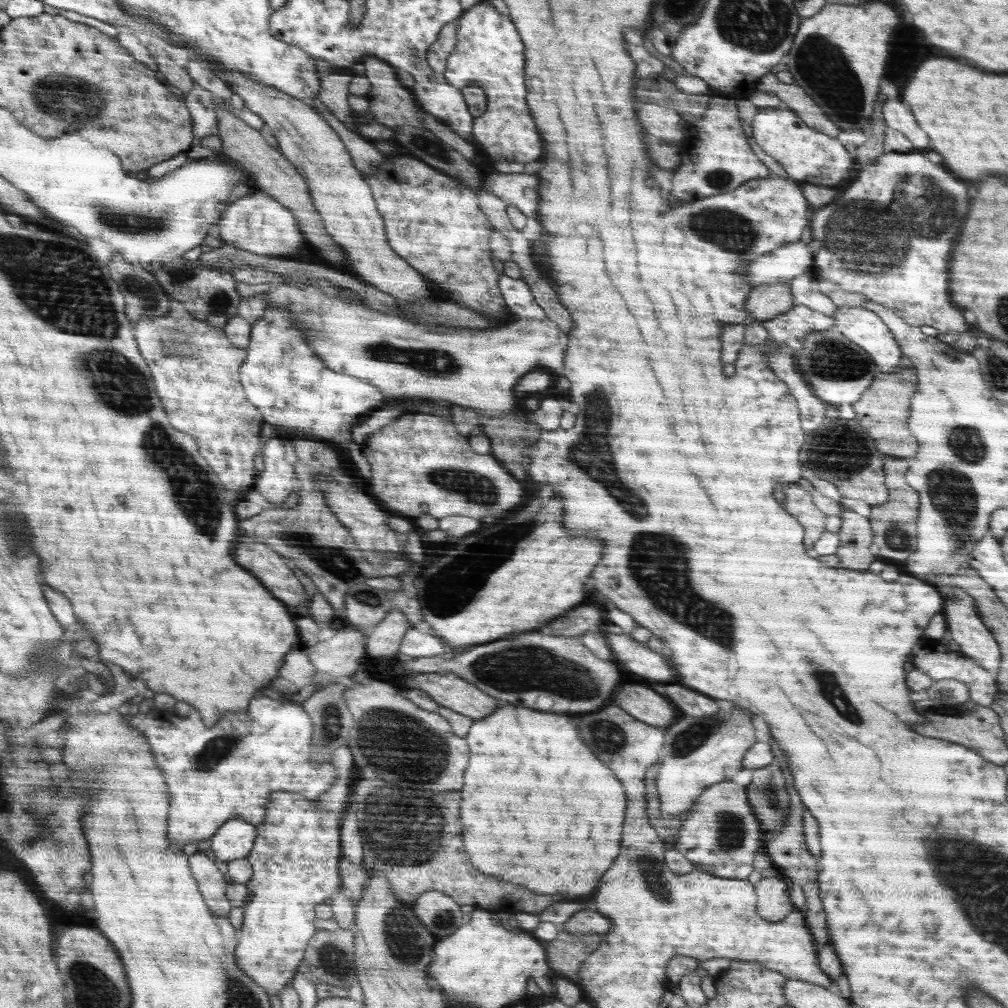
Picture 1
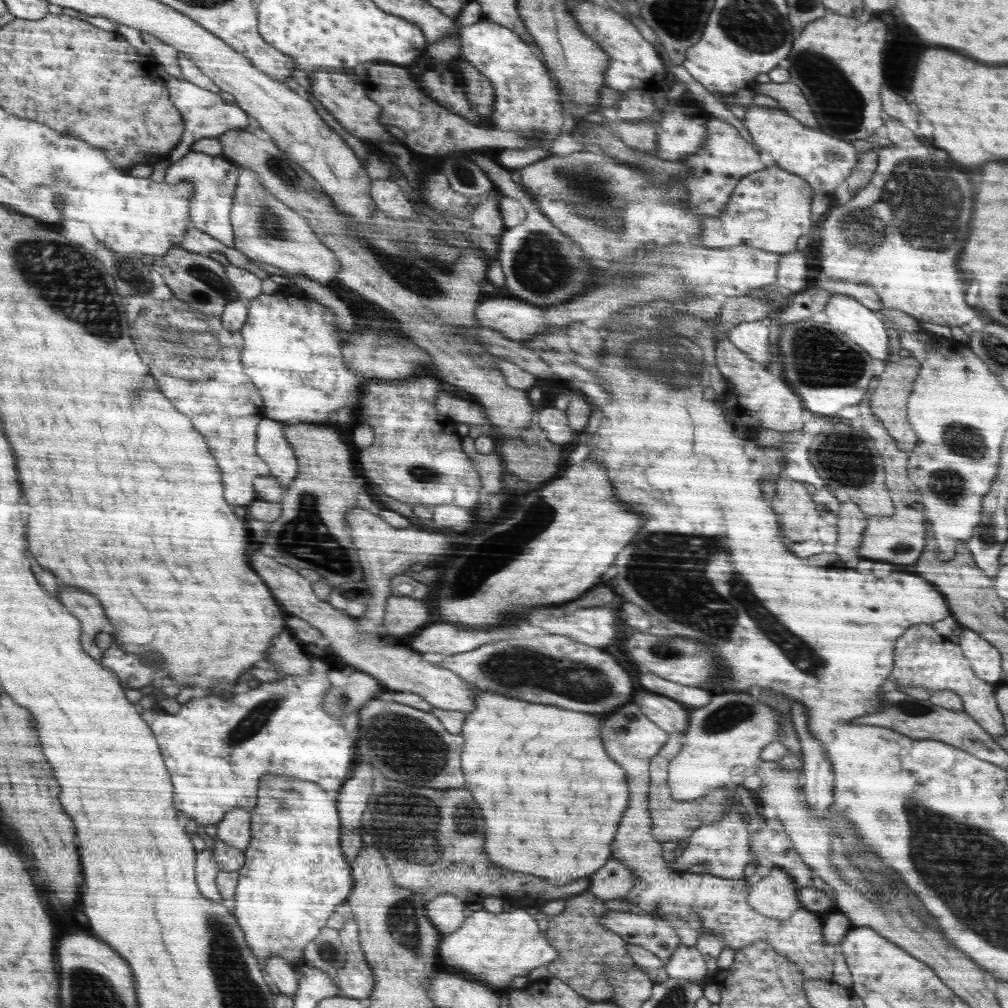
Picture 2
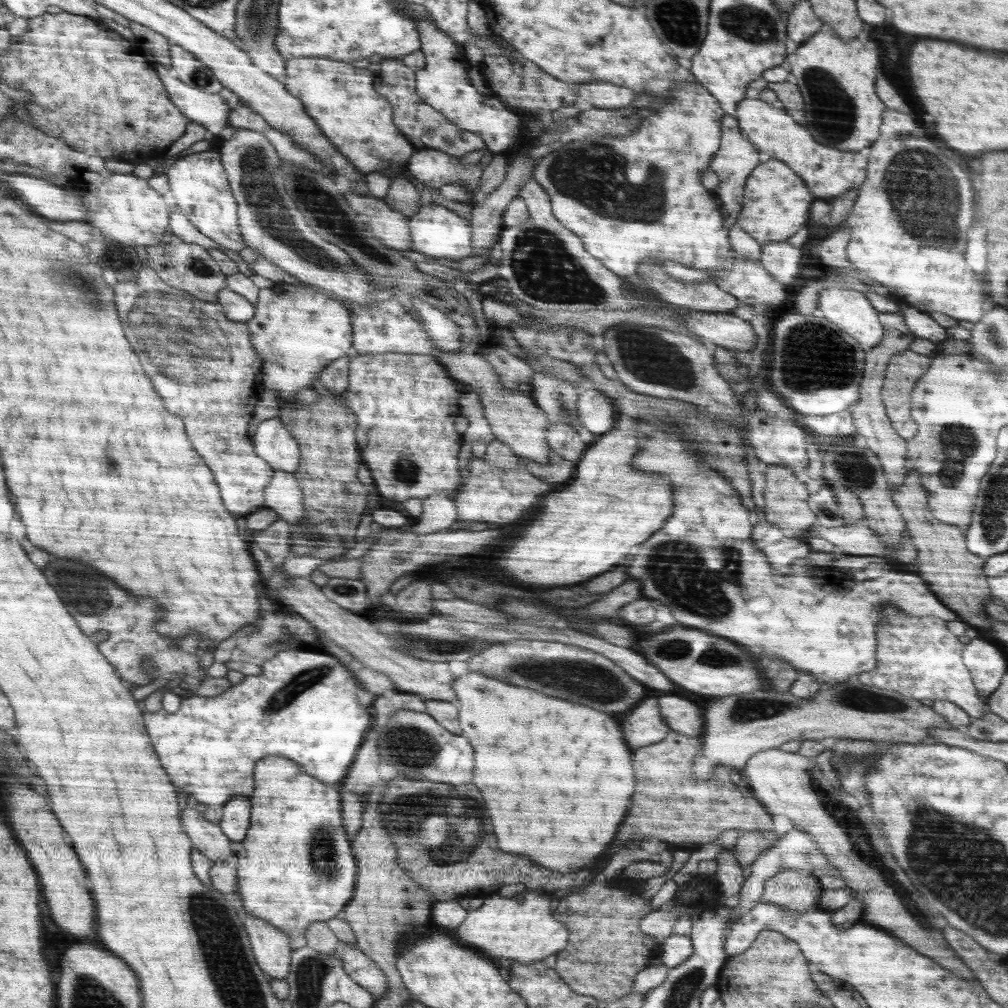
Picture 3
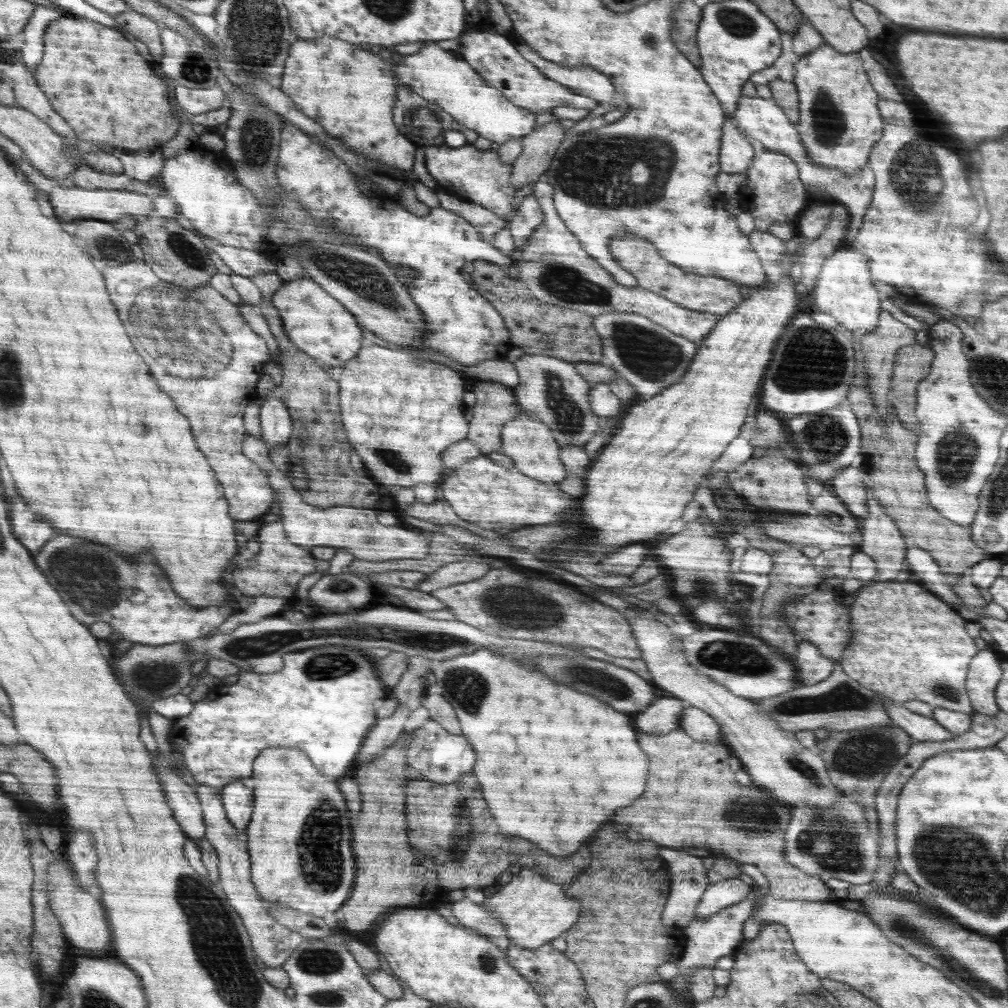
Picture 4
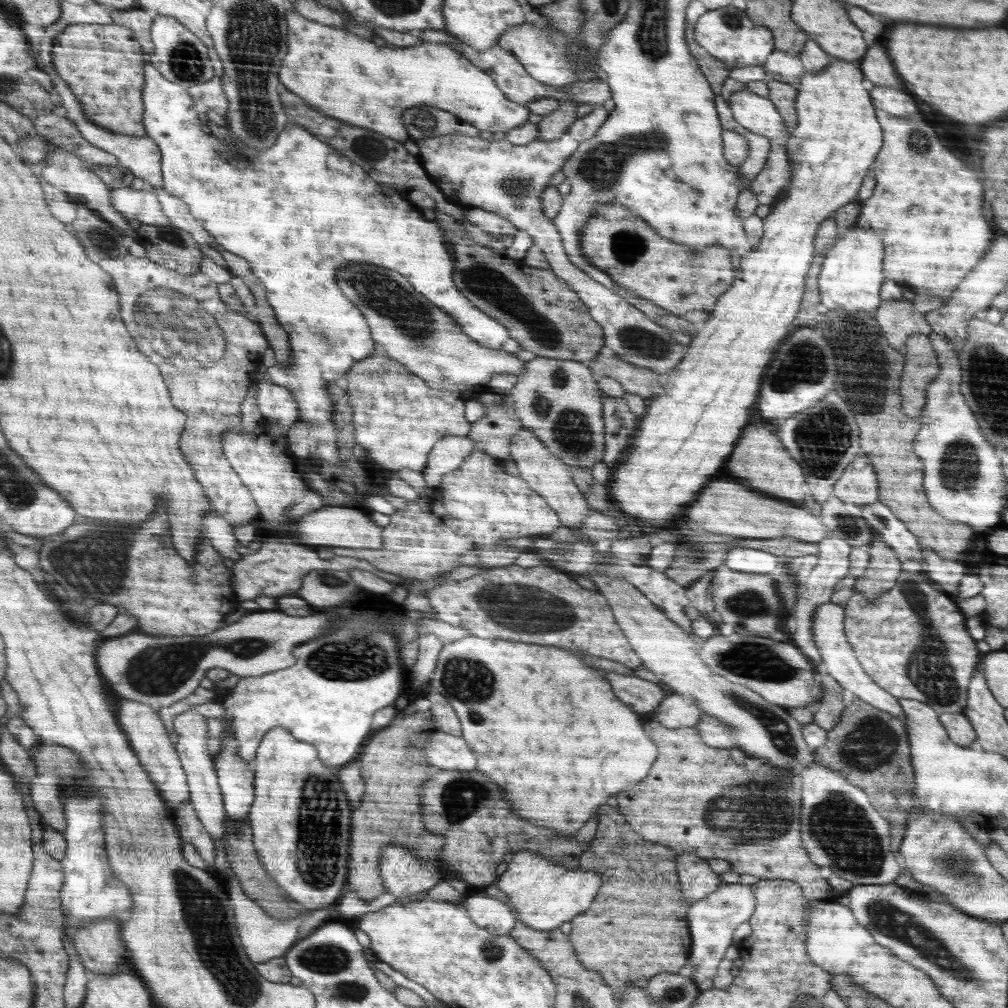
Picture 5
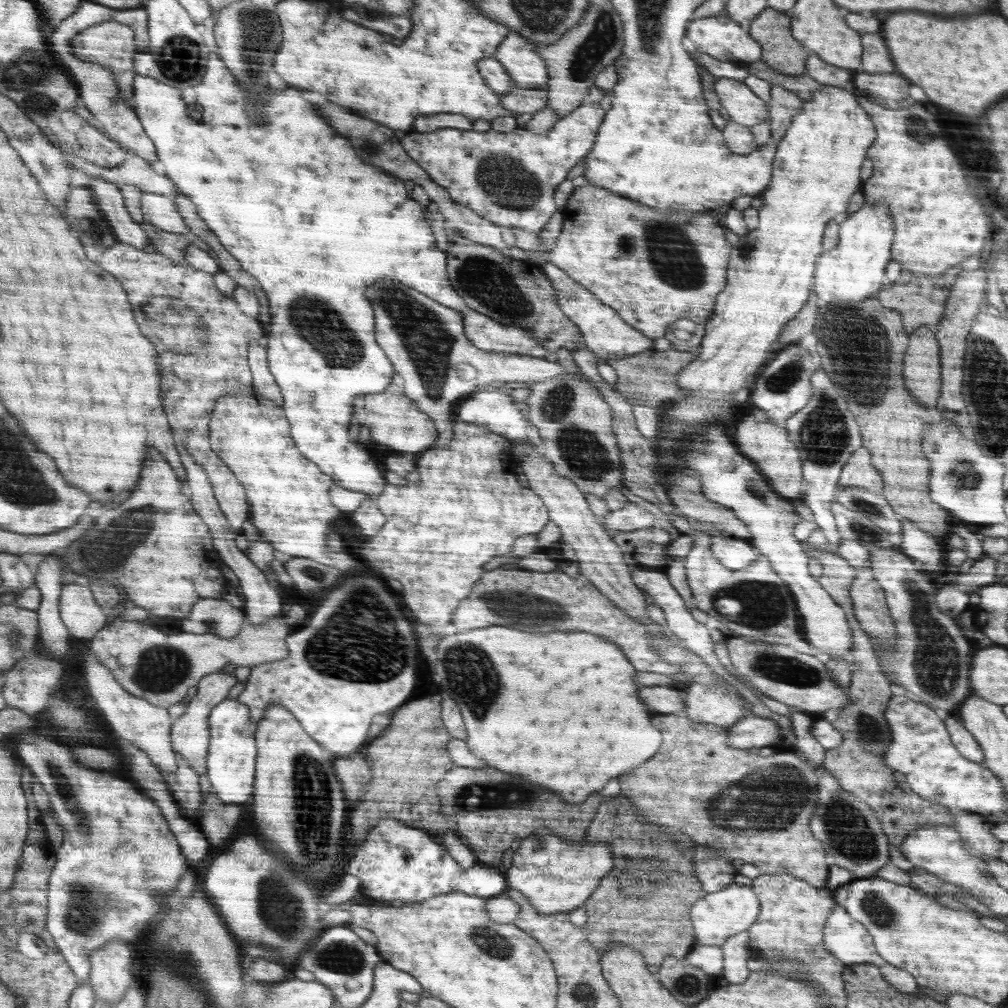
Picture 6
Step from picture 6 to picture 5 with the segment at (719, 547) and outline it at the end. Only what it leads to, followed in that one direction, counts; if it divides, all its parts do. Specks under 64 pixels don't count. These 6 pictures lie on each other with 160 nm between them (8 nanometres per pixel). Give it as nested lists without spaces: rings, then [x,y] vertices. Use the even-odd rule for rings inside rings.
[[[732,548],[726,554],[726,566],[730,570],[740,570],[740,572],[768,574],[776,568],[776,556],[754,548]]]

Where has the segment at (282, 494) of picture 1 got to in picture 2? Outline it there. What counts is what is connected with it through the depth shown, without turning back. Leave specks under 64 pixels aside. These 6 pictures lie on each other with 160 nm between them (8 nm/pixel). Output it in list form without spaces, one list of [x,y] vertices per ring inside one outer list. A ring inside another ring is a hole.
[[[264,418],[264,422],[260,422],[260,446],[257,452],[270,467],[270,476],[277,478],[274,482],[288,487],[299,474],[299,461],[283,427],[280,422]]]

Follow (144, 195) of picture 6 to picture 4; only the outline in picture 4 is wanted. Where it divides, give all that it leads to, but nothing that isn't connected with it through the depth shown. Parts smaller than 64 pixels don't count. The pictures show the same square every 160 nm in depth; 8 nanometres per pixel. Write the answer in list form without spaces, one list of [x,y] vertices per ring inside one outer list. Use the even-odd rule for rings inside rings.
[[[56,185],[50,192],[50,204],[60,214],[64,222],[76,222],[82,219],[96,219],[109,223],[128,216],[151,216],[154,214],[155,202],[148,196],[128,190],[118,189],[84,189],[74,185]]]

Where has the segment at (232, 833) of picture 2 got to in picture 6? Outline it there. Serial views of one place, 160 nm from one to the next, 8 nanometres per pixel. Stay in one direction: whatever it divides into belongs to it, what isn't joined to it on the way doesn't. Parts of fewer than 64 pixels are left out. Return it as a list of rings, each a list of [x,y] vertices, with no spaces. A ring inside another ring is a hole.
[[[226,697],[214,705],[208,715],[210,744],[207,756],[208,782],[212,784],[212,792],[223,803],[242,804],[255,792],[254,762],[256,746],[254,746],[254,723],[251,722],[251,711],[239,699]]]

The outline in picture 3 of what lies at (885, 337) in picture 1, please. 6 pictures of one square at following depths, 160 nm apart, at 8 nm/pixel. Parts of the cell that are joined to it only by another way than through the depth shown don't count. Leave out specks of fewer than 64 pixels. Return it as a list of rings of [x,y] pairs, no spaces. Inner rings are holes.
[[[831,286],[822,290],[818,306],[824,312],[824,318],[836,324],[838,329],[853,336],[864,351],[880,346],[884,336],[879,312],[864,294],[854,294],[850,287]]]

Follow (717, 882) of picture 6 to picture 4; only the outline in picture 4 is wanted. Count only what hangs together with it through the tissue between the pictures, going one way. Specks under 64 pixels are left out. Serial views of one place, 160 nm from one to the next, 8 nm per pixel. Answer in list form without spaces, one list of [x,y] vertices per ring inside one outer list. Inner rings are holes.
[[[659,847],[671,870],[672,890],[664,909],[663,923],[669,930],[682,930],[695,916],[700,902],[710,882],[702,859],[670,847]]]

